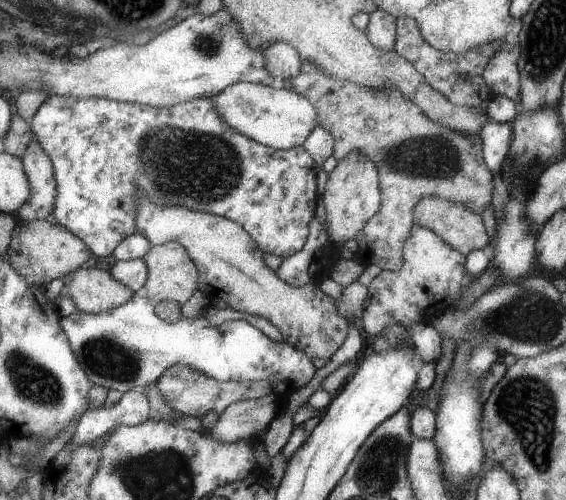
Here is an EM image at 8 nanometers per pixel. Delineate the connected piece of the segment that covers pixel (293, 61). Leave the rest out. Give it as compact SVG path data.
M273 42L263 51L265 69L272 77L286 80L300 72L300 55L297 50L285 42Z

